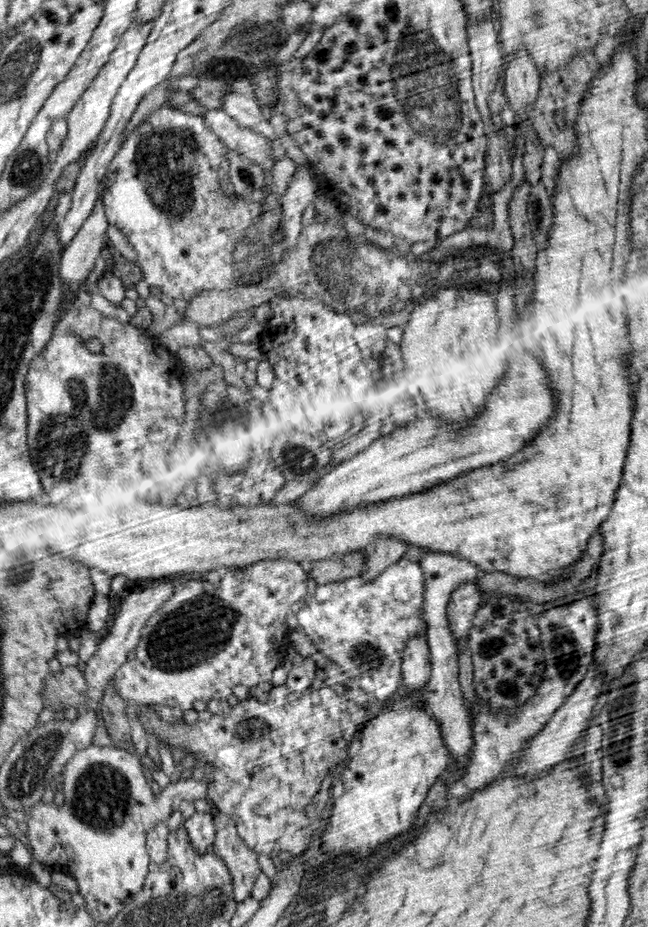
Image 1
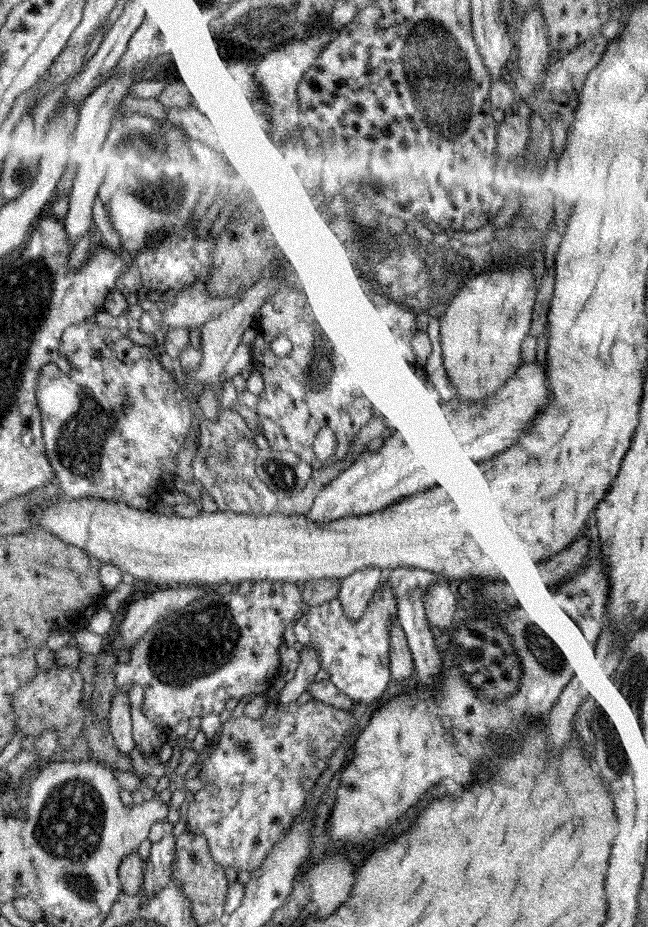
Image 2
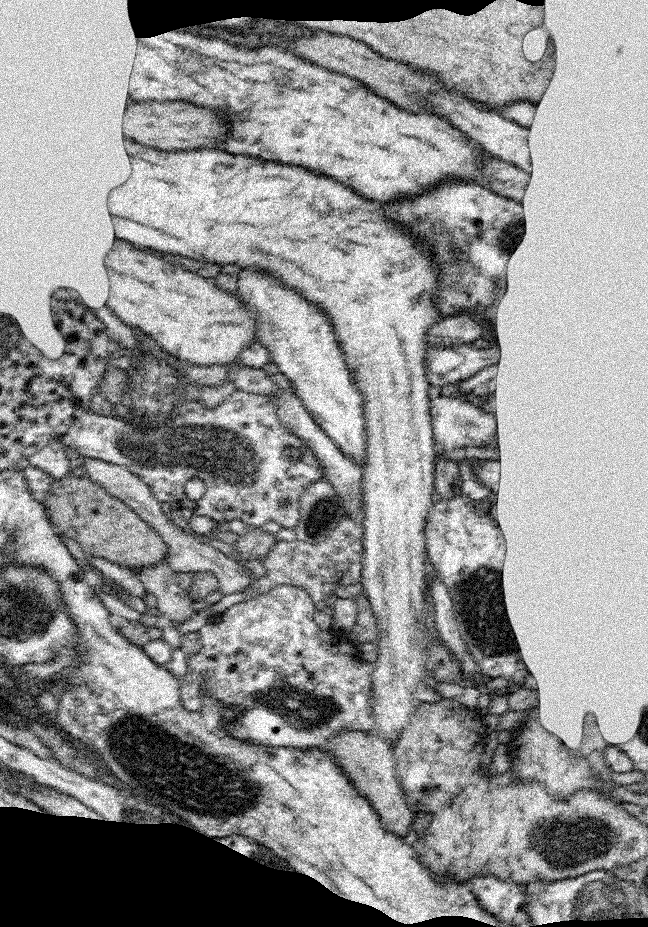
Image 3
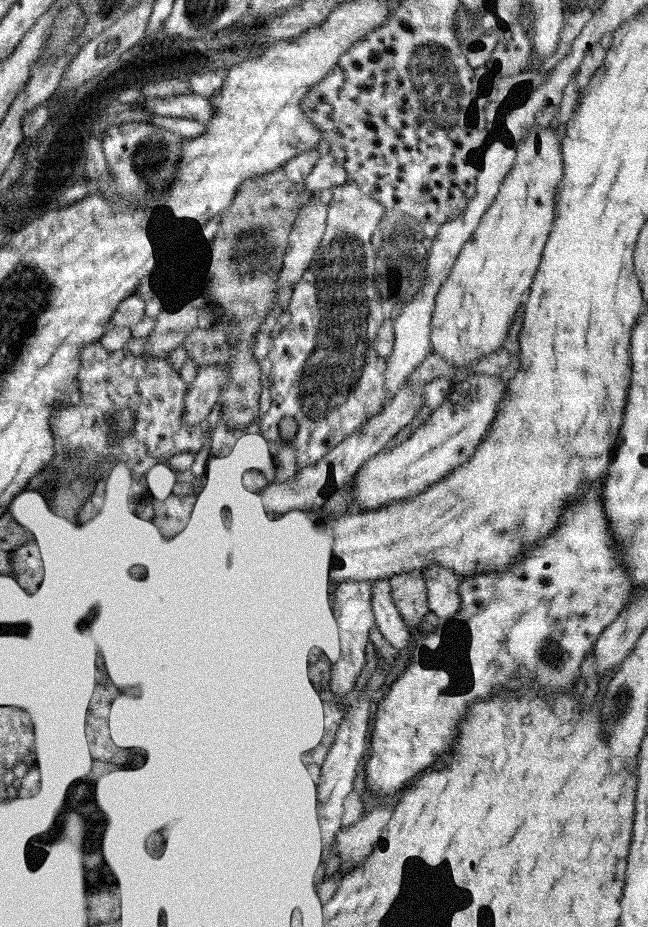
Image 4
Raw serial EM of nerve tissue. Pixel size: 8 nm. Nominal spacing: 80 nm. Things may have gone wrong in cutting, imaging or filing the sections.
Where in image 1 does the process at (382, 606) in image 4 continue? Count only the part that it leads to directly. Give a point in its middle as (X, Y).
(416, 658)

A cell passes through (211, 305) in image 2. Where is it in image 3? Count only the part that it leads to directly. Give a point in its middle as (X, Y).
(159, 581)

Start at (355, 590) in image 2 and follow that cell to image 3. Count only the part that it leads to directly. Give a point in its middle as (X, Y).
(456, 425)

